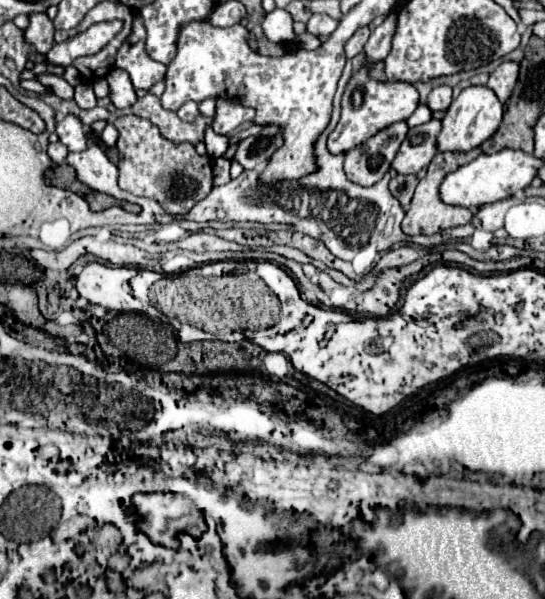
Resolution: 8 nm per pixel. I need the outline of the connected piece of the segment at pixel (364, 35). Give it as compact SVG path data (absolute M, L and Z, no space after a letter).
M363 26L361 30L357 30L357 32L349 38L349 42L345 44L345 54L347 54L347 58L353 58L353 56L357 56L357 54L363 52L363 46L365 46L369 34L371 34L371 30L369 30L367 26Z

